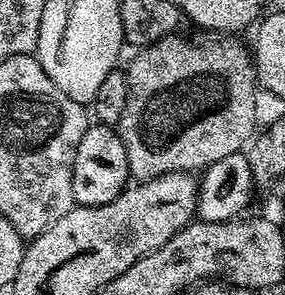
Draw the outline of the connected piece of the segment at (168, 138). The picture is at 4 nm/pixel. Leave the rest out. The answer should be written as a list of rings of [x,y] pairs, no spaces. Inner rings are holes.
[[[201,34],[201,37],[181,35],[164,36],[163,39],[155,41],[154,44],[148,44],[148,46],[136,53],[137,57],[130,62],[129,68],[124,69],[127,86],[129,87],[127,106],[123,109],[123,118],[119,118],[119,122],[115,127],[117,133],[121,135],[123,146],[127,150],[130,177],[137,182],[159,178],[163,174],[171,174],[172,172],[196,173],[198,170],[204,170],[215,162],[219,162],[219,158],[227,158],[227,154],[242,151],[255,136],[253,127],[257,124],[257,92],[259,93],[259,85],[257,83],[257,69],[250,49],[246,45],[244,48],[237,41],[238,37],[233,34]]]

